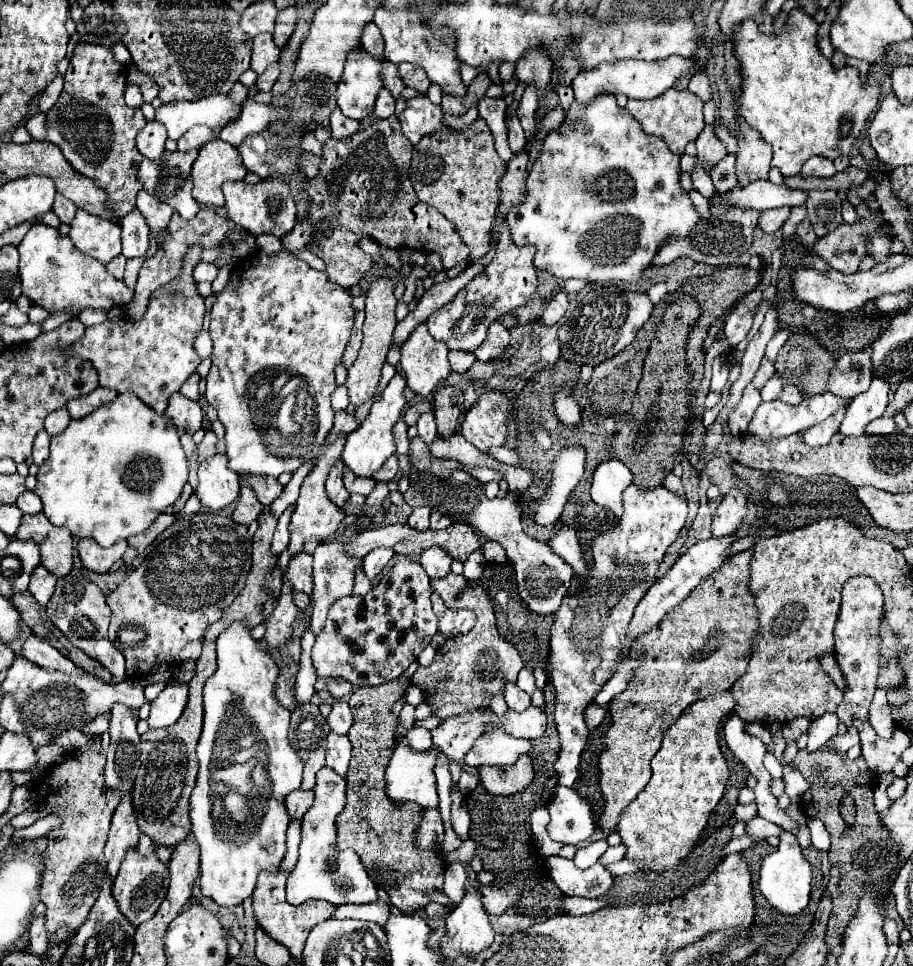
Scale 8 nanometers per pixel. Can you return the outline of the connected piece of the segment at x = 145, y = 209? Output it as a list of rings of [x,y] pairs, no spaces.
[[[139,191],[139,195],[137,195],[137,209],[141,211],[145,221],[149,223],[151,231],[159,231],[159,229],[167,227],[167,223],[171,219],[171,213],[173,213],[173,209],[169,205],[157,201],[147,191]]]

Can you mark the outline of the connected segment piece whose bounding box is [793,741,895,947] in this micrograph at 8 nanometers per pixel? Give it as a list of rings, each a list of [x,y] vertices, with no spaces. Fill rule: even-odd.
[[[829,741],[815,753],[801,749],[793,761],[797,763],[797,769],[811,785],[801,801],[805,813],[809,817],[821,819],[831,835],[831,849],[829,849],[831,871],[829,871],[827,891],[833,901],[833,911],[827,923],[825,943],[829,947],[839,947],[843,941],[845,927],[857,909],[863,883],[881,879],[881,875],[889,871],[889,867],[895,863],[895,845],[887,841],[889,833],[875,811],[873,785],[855,783],[855,775],[859,775],[861,771],[869,771],[863,759],[845,763],[845,757],[835,755],[833,745]],[[845,825],[851,827],[851,831],[845,831]]]

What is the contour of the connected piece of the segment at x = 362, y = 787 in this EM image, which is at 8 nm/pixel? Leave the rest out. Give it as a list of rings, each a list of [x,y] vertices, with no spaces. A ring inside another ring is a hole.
[[[413,663],[401,677],[405,679],[393,679],[389,683],[377,685],[377,687],[357,687],[351,693],[349,699],[349,707],[353,711],[353,725],[347,733],[351,745],[353,745],[353,757],[349,763],[349,771],[347,771],[347,805],[343,809],[343,813],[337,817],[337,847],[339,849],[353,849],[361,863],[365,865],[365,869],[369,871],[369,877],[373,879],[373,883],[379,889],[385,889],[391,897],[391,905],[395,905],[401,913],[415,913],[421,911],[427,903],[435,901],[441,905],[447,905],[449,899],[443,891],[443,873],[445,873],[445,857],[439,849],[419,849],[415,845],[415,835],[417,835],[417,827],[423,819],[423,807],[417,807],[417,803],[409,802],[403,805],[395,805],[393,801],[389,801],[385,797],[385,767],[391,759],[391,753],[395,749],[395,731],[397,731],[397,715],[393,715],[393,705],[399,699],[399,695],[403,695],[407,691],[407,687],[411,685],[411,675],[415,673],[419,665]]]

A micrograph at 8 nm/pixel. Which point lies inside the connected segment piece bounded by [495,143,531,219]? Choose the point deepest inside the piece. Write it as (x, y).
(512, 186)

